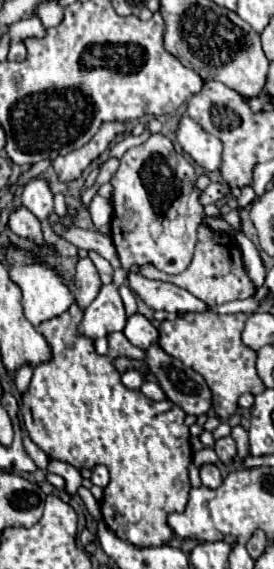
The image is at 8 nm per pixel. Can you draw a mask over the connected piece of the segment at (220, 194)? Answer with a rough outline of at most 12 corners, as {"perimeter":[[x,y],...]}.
{"perimeter":[[211,183],[200,195],[203,206],[214,203],[231,193],[238,198],[239,188]]}

